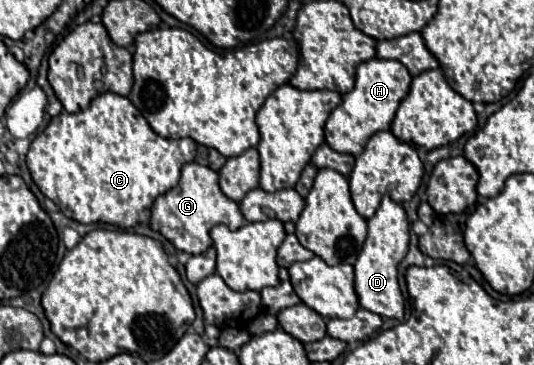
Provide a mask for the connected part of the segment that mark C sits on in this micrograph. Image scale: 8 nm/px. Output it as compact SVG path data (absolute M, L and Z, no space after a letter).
M100 93L88 109L52 117L48 127L36 135L26 155L26 165L38 189L52 199L60 211L78 223L110 223L120 229L130 229L136 223L150 219L152 201L172 189L180 179L184 163L194 161L196 143L192 139L164 139L156 135L142 113L122 95Z

